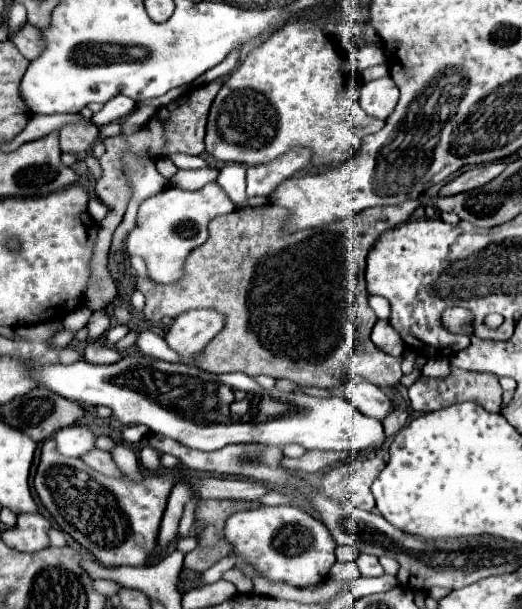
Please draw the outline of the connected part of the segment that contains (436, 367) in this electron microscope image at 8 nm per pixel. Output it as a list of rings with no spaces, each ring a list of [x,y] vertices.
[[[434,357],[424,365],[422,374],[428,378],[448,377],[450,375],[450,365],[442,357]]]

